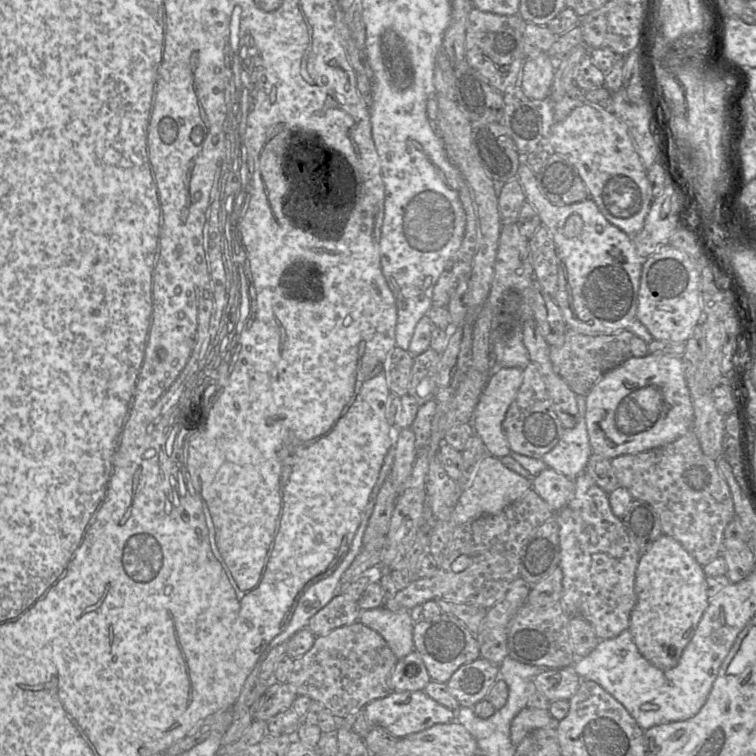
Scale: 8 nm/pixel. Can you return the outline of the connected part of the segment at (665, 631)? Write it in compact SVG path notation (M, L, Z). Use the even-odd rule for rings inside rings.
M663 534L640 554L635 574L636 604L630 614L630 631L639 652L661 670L674 667L705 612L709 597L701 566L674 538Z

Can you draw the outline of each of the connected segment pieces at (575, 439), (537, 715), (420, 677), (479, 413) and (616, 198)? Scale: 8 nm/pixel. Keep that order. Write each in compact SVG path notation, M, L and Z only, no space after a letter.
M585 395L576 396L578 406L578 421L571 429L564 429L557 445L541 460L548 468L570 478L575 479L585 472L592 449L587 432L585 411Z
M526 707L512 720L510 739L517 746L533 730L554 727L556 722L547 710Z
M413 652L398 659L391 674L392 691L423 691L431 681L421 657Z
M513 367L499 368L487 379L477 405L471 415L470 424L483 441L488 453L495 457L509 456L512 452L502 424L507 410L514 401L522 382L523 371L521 369Z
M592 103L576 107L564 120L554 122L547 146L575 167L589 198L610 224L629 236L643 228L652 189L625 123L613 112Z

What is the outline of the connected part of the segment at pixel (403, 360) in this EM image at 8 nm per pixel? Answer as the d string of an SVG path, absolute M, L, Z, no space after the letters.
M394 347L387 354L384 370L388 388L397 396L408 394L408 385L413 366L413 356L399 347Z

